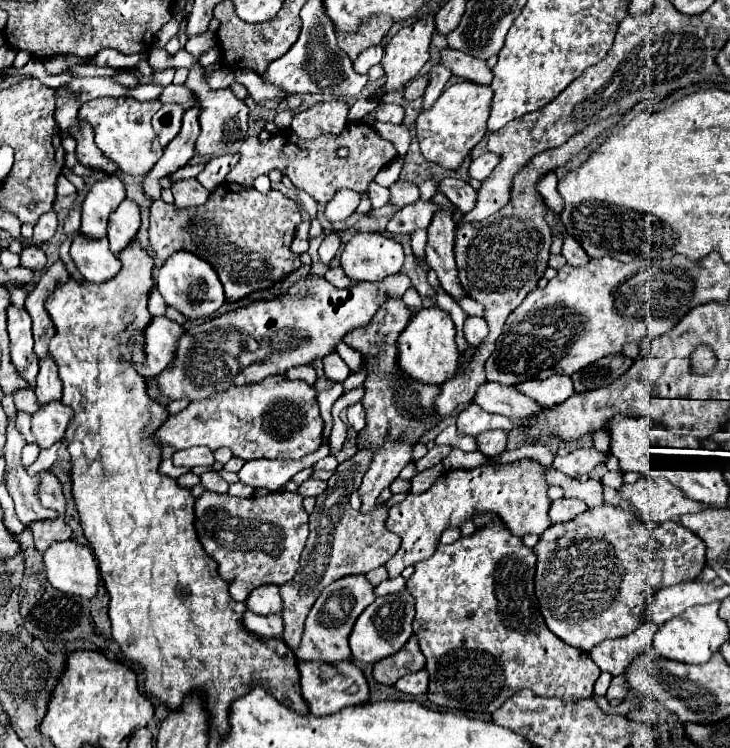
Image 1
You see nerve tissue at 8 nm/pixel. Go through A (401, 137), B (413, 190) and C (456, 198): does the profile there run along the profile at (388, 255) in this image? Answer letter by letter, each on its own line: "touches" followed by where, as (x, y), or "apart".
A: apart
B: apart
C: apart

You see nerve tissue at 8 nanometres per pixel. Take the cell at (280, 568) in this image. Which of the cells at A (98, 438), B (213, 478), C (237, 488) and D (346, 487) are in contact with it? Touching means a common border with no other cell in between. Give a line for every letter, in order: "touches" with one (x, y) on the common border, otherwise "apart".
A: touches (212, 558)
B: touches (216, 492)
C: touches (239, 496)
D: touches (301, 552)

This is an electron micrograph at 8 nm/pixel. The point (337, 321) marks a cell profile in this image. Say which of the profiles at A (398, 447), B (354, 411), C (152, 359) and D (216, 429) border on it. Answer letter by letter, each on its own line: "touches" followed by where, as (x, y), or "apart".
A: touches (371, 317)
B: apart
C: touches (174, 356)
D: touches (237, 385)

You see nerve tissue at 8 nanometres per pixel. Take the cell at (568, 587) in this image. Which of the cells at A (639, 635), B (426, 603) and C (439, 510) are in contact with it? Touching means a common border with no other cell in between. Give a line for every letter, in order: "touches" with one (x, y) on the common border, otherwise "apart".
A: touches (620, 636)
B: touches (542, 614)
C: touches (545, 530)

